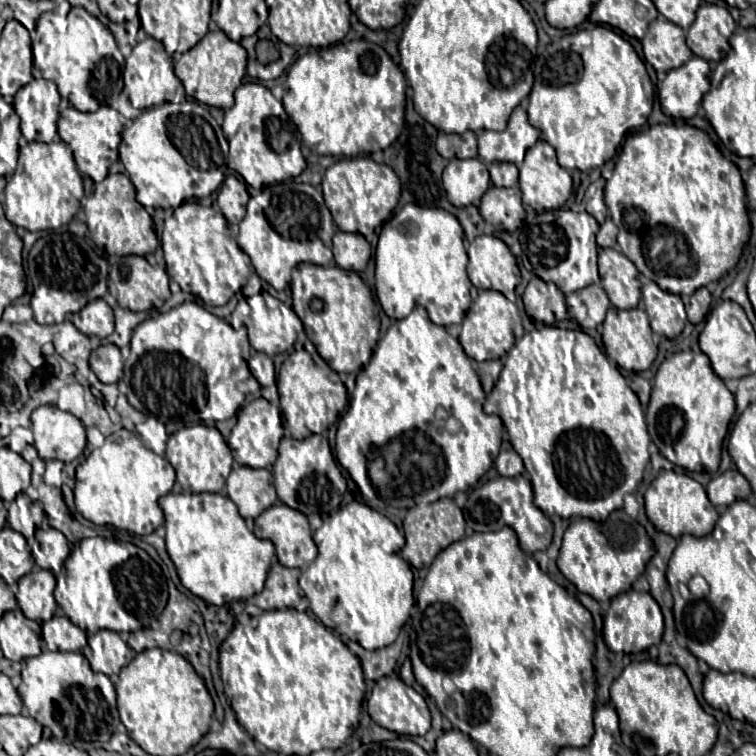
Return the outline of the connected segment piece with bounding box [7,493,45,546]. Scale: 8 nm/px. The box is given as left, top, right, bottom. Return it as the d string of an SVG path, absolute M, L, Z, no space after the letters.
M20 493L8 507L7 523L21 533L30 546L35 542L35 530L45 518L45 512L37 503Z

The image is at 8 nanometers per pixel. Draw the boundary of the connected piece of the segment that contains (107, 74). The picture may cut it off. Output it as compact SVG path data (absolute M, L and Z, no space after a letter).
M71 8L65 19L63 16L48 11L43 13L36 22L36 28L29 32L33 40L33 74L37 72L41 78L53 80L59 88L61 98L69 100L79 112L95 112L99 106L109 104L109 96L115 94L115 102L123 90L123 68L125 58L119 52L111 30L101 24L95 16L91 16L85 8Z

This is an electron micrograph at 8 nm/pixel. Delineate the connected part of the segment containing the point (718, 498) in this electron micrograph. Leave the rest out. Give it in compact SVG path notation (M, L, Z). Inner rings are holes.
M727 470L707 484L707 496L713 506L727 508L735 500L747 500L751 496L751 486L737 470Z

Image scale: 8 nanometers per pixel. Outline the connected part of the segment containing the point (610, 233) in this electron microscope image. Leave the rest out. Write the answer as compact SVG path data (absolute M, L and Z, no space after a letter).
M607 218L605 222L600 225L600 230L596 236L597 244L602 247L615 247L617 245L618 228L611 218Z

